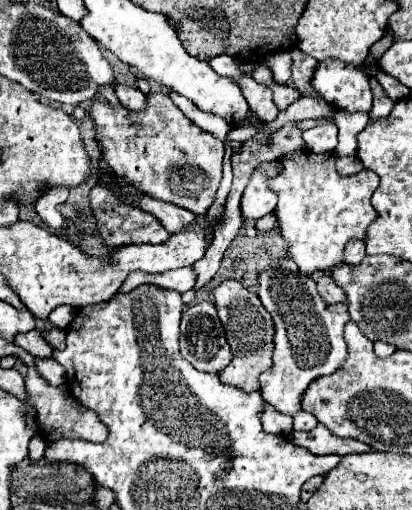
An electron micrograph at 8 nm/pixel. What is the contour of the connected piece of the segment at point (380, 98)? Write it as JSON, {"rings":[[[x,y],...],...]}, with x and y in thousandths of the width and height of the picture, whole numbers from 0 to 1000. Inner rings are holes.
{"rings":[[[908,149],[898,153],[898,173],[903,173],[903,188],[908,188],[908,208],[903,208],[903,216],[898,216],[898,235],[942,227],[942,220],[947,220],[951,208],[956,208],[956,200],[942,192],[942,184],[932,180],[932,173],[922,169],[922,161],[917,161]]]}

